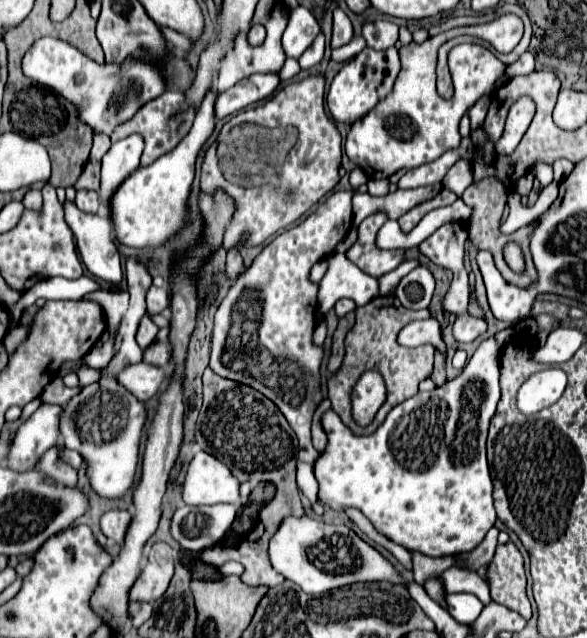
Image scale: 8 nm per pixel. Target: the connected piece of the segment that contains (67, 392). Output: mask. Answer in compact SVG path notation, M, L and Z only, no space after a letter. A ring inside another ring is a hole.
M54 377L42 391L40 395L40 403L56 403L56 405L64 405L72 395L76 395L76 391L80 391L80 387L76 389L68 389L66 385L62 385L62 381L58 381L58 377ZM58 387L62 387L62 391L58 391Z

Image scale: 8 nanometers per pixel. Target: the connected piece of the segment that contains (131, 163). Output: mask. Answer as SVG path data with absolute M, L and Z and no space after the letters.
M130 135L126 139L120 139L112 143L112 147L106 151L102 159L102 175L100 175L100 201L104 209L110 215L110 203L116 193L116 189L136 171L140 165L144 141L140 135Z

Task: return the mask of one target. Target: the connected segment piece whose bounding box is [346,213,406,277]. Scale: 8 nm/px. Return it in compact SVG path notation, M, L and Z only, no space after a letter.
M378 213L368 215L358 227L356 243L346 251L346 257L372 277L380 277L388 271L396 269L404 261L404 255L406 255L404 249L382 251L376 245L376 235L378 235L380 227L382 227L382 223L378 219Z

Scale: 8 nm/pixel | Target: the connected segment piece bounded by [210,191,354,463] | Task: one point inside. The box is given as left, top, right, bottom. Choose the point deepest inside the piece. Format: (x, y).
(274, 300)

